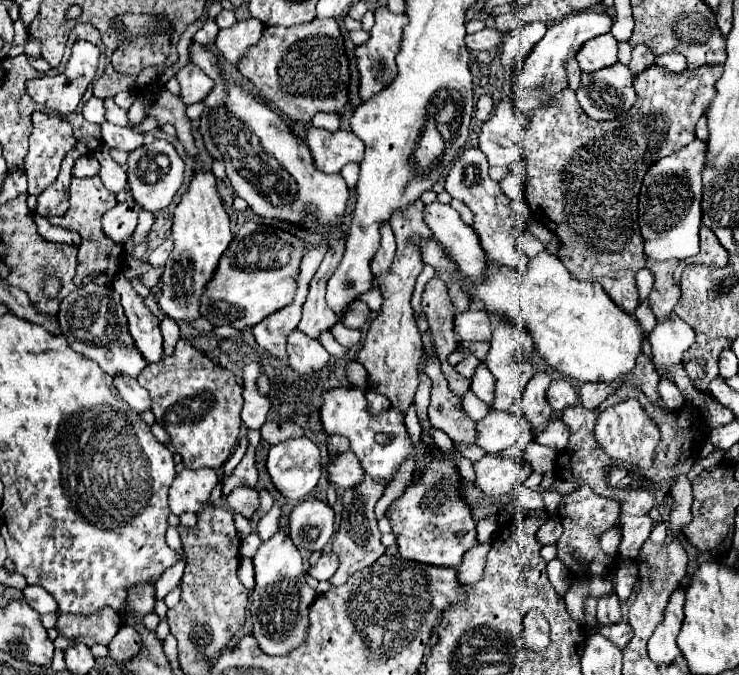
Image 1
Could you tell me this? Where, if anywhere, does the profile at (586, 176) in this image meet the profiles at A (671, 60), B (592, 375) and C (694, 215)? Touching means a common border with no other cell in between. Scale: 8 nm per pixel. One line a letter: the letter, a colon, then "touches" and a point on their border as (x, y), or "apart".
A: touches (669, 70)
B: touches (597, 282)
C: touches (640, 190)

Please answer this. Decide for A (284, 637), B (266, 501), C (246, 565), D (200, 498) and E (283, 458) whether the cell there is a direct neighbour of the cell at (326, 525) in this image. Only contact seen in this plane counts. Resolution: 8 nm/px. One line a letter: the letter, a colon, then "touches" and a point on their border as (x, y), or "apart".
A: touches (291, 539)
B: apart
C: apart
D: apart
E: touches (303, 499)

